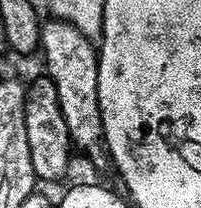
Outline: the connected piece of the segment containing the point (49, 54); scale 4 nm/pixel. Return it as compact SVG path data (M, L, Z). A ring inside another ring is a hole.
M47 19L42 25L41 55L46 55L45 75L56 86L60 110L68 126L70 143L75 149L86 148L92 159L104 156L100 98L98 97L98 53L95 45L76 26L63 20Z

